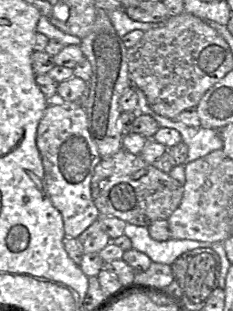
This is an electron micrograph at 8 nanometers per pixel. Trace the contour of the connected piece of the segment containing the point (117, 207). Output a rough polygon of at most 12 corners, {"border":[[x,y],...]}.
{"border":[[124,148],[91,179],[100,218],[142,227],[180,205],[176,179]]}

